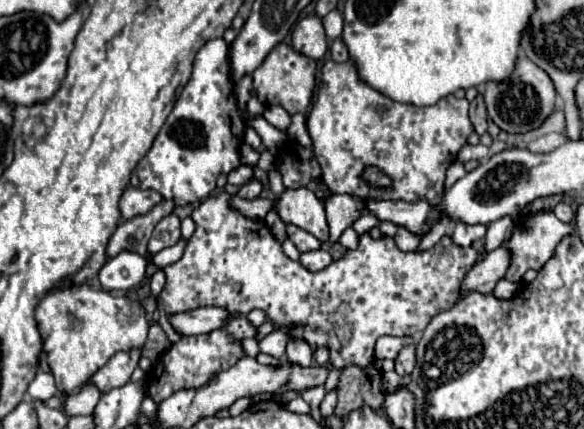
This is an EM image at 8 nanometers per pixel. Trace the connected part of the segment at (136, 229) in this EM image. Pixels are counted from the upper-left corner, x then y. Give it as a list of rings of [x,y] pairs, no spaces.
[[[161,201],[155,209],[151,209],[147,215],[133,217],[129,221],[121,221],[117,231],[111,235],[109,245],[107,245],[107,257],[115,257],[121,251],[135,251],[143,257],[147,257],[147,243],[151,239],[155,223],[169,215],[173,211],[171,201]]]

